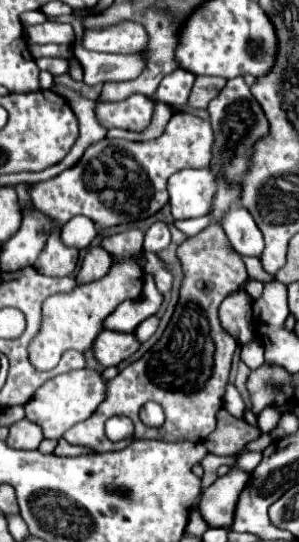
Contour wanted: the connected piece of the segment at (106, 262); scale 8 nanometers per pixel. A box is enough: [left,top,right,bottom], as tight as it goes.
[76,247,116,283]

